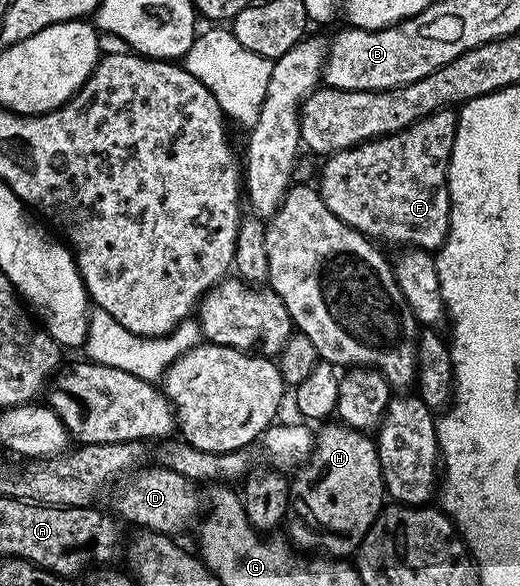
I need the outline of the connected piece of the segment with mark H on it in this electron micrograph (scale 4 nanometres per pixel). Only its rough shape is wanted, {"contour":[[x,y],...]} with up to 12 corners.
{"contour":[[326,426],[292,482],[299,551],[357,551],[388,495],[369,433]]}

